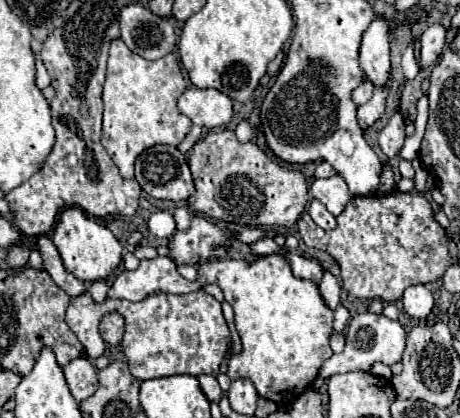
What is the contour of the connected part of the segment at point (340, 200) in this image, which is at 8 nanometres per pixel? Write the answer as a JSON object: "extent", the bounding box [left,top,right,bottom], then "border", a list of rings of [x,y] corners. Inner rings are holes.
{"extent":[310,174,350,216],"border":[[[334,174],[326,180],[314,180],[310,186],[310,194],[318,198],[334,216],[338,216],[350,200],[348,186],[340,174]]]}

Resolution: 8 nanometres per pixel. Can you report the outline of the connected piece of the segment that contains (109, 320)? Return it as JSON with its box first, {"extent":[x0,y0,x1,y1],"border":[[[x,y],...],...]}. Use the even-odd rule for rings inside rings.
{"extent":[100,312,124,346],"border":[[[116,312],[106,314],[100,322],[100,336],[104,338],[104,342],[116,346],[116,344],[120,344],[122,334],[124,334],[124,318]]]}

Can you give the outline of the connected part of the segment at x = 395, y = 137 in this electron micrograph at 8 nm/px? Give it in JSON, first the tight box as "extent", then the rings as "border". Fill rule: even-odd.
{"extent":[378,106,406,158],"border":[[[398,106],[398,108],[394,110],[388,126],[380,132],[378,144],[380,144],[382,152],[384,152],[388,158],[394,158],[394,156],[400,152],[400,148],[402,148],[402,144],[404,144],[404,138],[406,138],[406,134],[404,134],[404,116],[402,116],[400,106]]]}

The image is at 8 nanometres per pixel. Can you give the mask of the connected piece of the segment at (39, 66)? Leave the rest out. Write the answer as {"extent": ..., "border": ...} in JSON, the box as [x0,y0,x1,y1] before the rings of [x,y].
{"extent":[36,58,50,90],"border":[[[38,58],[36,60],[36,86],[42,90],[42,88],[46,88],[50,84],[50,76],[48,76],[48,72],[46,72],[46,68],[44,68],[44,62]]]}

